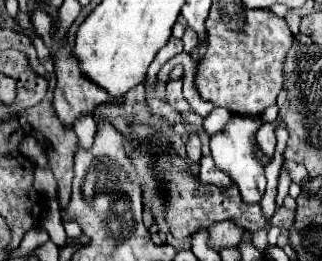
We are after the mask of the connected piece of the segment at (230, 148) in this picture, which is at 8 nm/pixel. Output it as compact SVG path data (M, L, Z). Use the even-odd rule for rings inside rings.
M233 116L225 130L211 136L211 156L215 160L215 166L221 168L223 172L227 172L231 176L231 180L239 186L241 196L245 202L255 204L260 202L266 190L266 177L263 174L263 168L257 164L257 160L253 158L255 152L255 132L263 122L259 118L249 118L249 116Z

